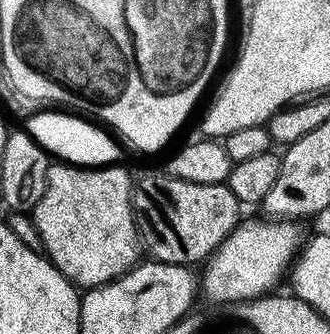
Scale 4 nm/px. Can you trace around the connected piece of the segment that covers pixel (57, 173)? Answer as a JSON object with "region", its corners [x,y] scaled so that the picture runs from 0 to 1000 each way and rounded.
{"region":[[[194,485],[152,488],[142,509],[142,557],[130,593],[100,620],[94,638],[118,689],[124,743],[203,835],[236,865],[294,862],[339,838],[355,838],[379,814],[394,814],[421,787],[421,710],[415,650],[403,641],[406,530],[370,497],[236,497]]]}

